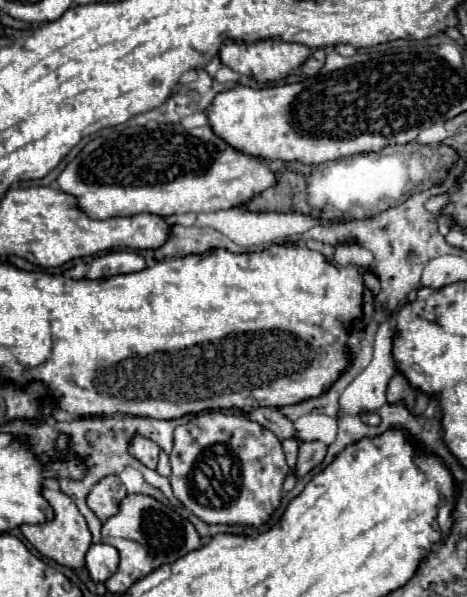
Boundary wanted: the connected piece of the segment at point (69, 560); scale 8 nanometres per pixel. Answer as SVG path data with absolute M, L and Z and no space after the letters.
M42 489L42 495L44 499L50 503L50 507L54 509L54 519L52 521L46 521L46 523L38 523L38 525L20 525L20 531L22 535L48 559L54 559L56 563L64 565L64 567L70 567L70 569L78 569L84 565L84 555L92 543L92 535L86 527L86 521L84 517L80 515L78 507L74 505L74 501L64 495L62 491L58 489Z

